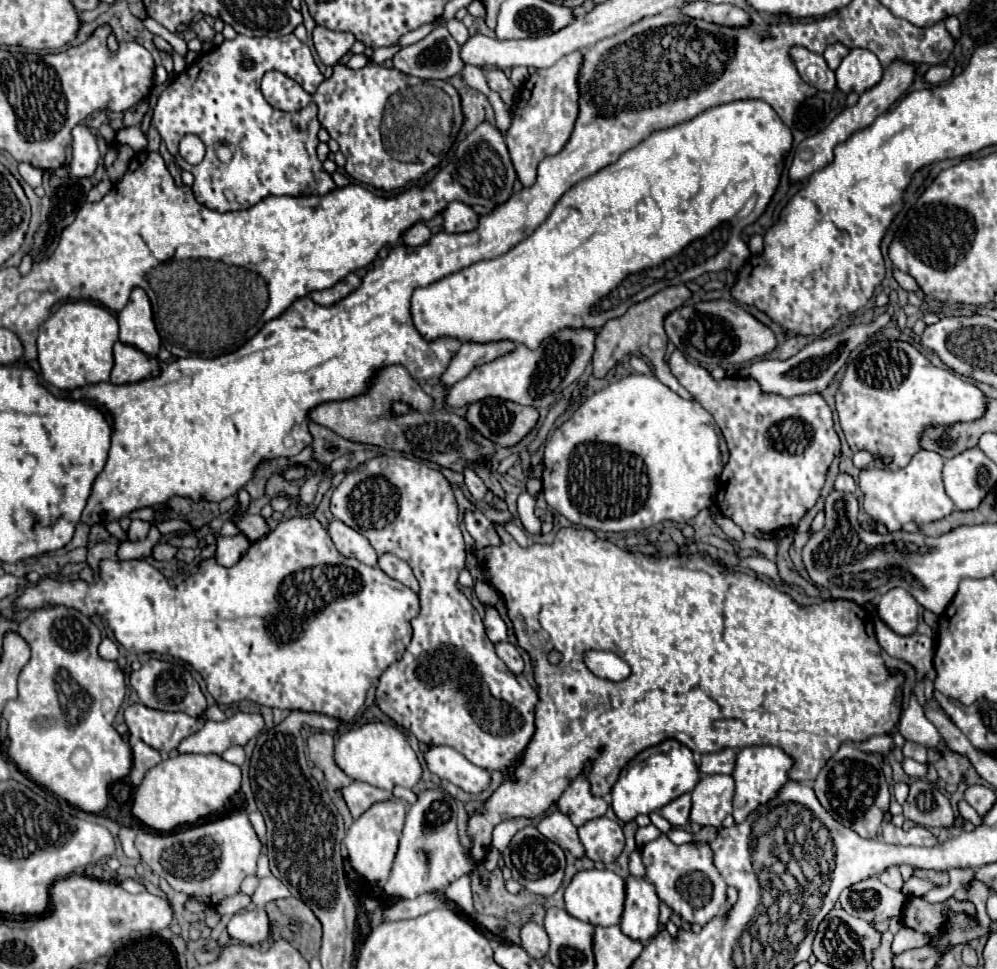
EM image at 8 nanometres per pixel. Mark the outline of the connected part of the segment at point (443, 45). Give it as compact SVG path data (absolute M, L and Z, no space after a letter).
M437 26L437 30L433 30L421 42L401 48L393 56L393 66L405 74L419 76L423 80L449 80L463 68L459 50L461 46L453 40L449 30L445 26Z

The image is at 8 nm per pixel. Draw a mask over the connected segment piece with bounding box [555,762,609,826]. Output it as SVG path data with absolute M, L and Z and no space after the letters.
M589 762L585 764L583 772L569 782L569 786L565 788L565 792L561 794L561 798L555 802L555 806L567 814L571 818L571 822L575 826L581 826L593 818L599 818L607 812L607 802L599 796L591 794L591 784L587 780L587 772L589 772Z

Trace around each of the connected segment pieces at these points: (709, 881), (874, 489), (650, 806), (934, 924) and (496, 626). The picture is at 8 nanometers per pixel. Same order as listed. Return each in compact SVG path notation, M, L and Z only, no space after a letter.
M661 834L657 840L645 844L641 848L641 858L647 870L647 882L651 882L657 890L657 896L669 906L673 908L683 920L687 920L689 924L697 922L701 926L705 926L711 918L715 918L717 914L721 914L727 906L727 884L721 878L721 874L717 872L717 868L713 866L713 852L709 848L709 844L701 844L701 842L687 842L681 846L675 846L665 834Z
M919 450L911 462L901 470L887 470L887 468L865 468L859 472L857 484L863 492L863 508L875 520L887 526L889 532L901 530L907 522L927 524L941 520L953 512L953 502L945 494L943 480L941 480L943 458L937 452Z
M665 740L663 748L659 746L641 752L633 762L629 762L621 770L621 776L611 790L613 796L611 806L619 820L629 822L637 814L649 814L651 810L663 808L681 794L691 792L699 780L701 780L701 772L699 766L695 764L693 752L677 740Z
M913 896L905 906L903 920L905 926L935 936L943 928L949 912L967 912L975 916L975 906L971 902L959 902L955 898L949 898L941 904L927 904L921 896Z
M485 606L485 620L483 622L485 622L487 636L493 644L507 640L507 626L505 626L505 622L501 620L501 616L497 614L497 610L493 606Z

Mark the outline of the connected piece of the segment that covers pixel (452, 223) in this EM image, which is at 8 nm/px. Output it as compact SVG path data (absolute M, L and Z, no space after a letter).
M451 202L441 212L443 214L443 228L445 232L469 232L477 226L479 216L471 210L471 206L463 202Z

